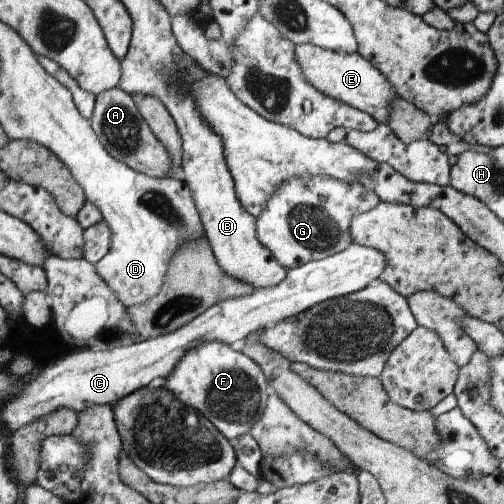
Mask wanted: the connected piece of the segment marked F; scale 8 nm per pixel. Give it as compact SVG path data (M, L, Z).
M214 341L194 347L181 358L166 380L156 383L170 390L179 401L194 410L207 416L210 414L210 422L227 439L234 440L252 432L262 420L267 407L271 389L260 367L253 358L236 352L236 348L232 350L230 345Z

